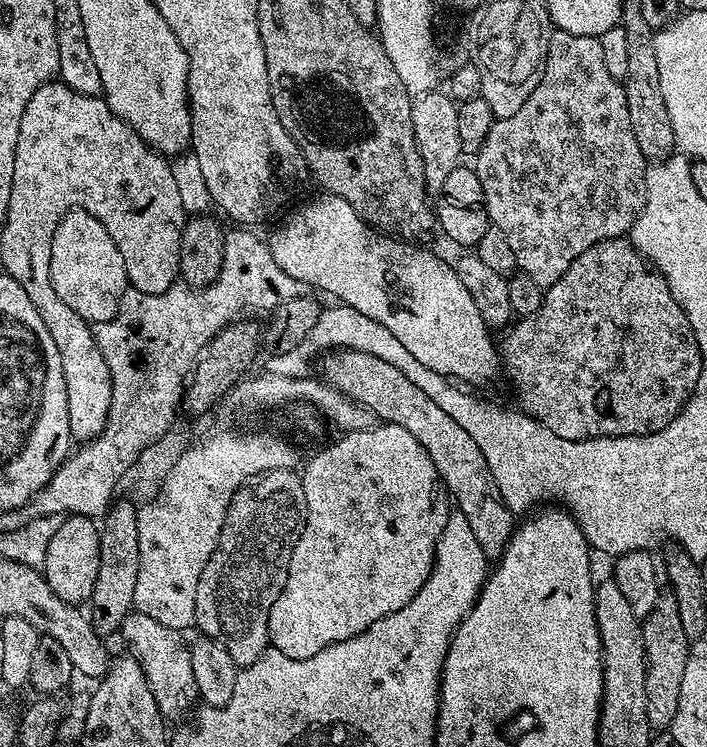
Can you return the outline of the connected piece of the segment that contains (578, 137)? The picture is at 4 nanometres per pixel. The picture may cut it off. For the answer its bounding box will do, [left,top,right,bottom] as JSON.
[474,31,647,289]

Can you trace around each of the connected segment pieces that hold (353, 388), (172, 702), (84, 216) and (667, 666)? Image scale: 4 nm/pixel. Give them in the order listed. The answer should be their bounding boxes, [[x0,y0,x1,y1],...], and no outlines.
[[323,350,514,561],[119,610,198,721],[48,208,130,326],[642,595,690,730]]

